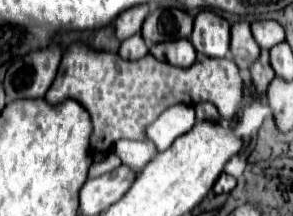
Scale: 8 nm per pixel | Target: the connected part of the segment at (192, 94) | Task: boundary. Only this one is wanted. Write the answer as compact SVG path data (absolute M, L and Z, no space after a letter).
M70 45L58 67L58 77L46 93L46 101L50 105L60 105L68 99L78 101L90 113L94 127L90 135L90 149L94 155L98 155L102 151L112 151L114 143L120 139L148 141L146 127L172 105L198 105L210 101L216 105L224 121L232 121L242 101L242 77L230 57L198 57L192 67L176 69L154 59L150 53L144 59L128 63L118 59L116 53L102 53L84 45Z

